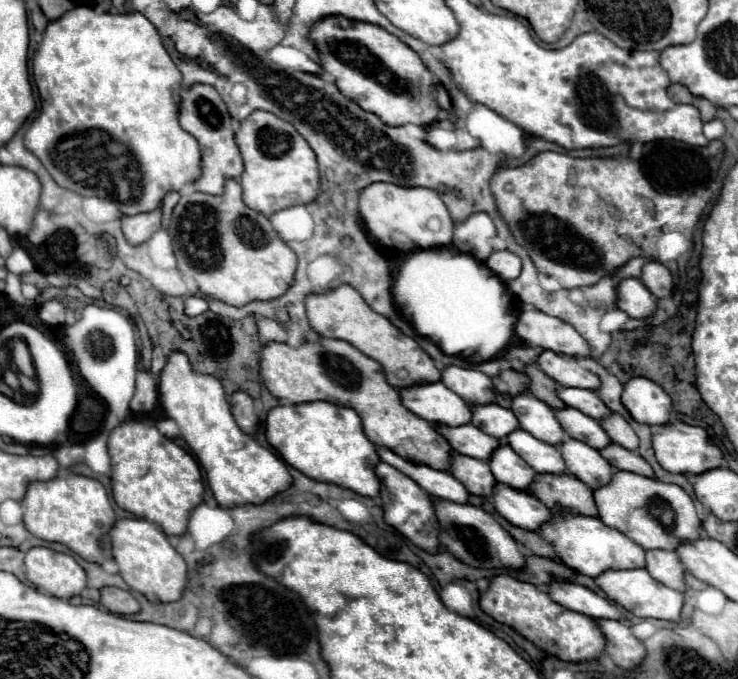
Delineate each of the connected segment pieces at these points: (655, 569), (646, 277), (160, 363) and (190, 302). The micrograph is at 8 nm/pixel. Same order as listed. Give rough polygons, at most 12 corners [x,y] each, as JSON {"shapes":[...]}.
{"shapes":[[[648,551],[646,569],[676,591],[686,569],[674,551]],[[650,261],[640,281],[654,297],[672,297],[672,273]],[[154,347],[152,373],[160,375],[166,365],[166,355]],[[200,297],[184,301],[186,317],[196,317],[208,311],[208,303]]]}

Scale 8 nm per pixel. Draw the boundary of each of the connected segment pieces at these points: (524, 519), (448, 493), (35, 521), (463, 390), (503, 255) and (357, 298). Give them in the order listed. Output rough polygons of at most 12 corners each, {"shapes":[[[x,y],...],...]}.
{"shapes":[[[498,483],[496,511],[520,529],[538,531],[552,517],[524,491]],[[378,449],[384,463],[412,477],[432,497],[466,503],[468,489],[452,473],[404,461]],[[36,481],[26,529],[84,561],[112,559],[116,513],[100,481]],[[450,365],[442,383],[468,405],[496,397],[492,379],[476,369]],[[496,251],[486,265],[502,279],[516,279],[522,261],[512,251]],[[354,287],[306,299],[320,337],[348,341],[392,387],[440,381],[412,337]]]}

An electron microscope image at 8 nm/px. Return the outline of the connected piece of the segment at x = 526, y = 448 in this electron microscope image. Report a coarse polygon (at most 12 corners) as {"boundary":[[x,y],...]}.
{"boundary":[[512,431],[508,445],[538,473],[568,473],[558,447]]}

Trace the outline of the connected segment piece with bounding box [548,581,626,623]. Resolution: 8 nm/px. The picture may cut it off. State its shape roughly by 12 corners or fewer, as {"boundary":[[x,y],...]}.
{"boundary":[[554,581],[550,597],[590,619],[626,621],[618,605],[582,585]]}

